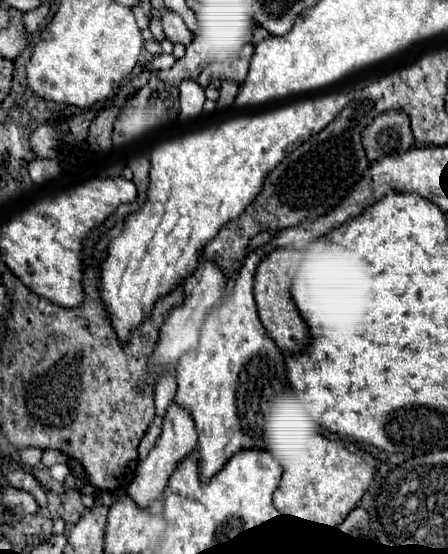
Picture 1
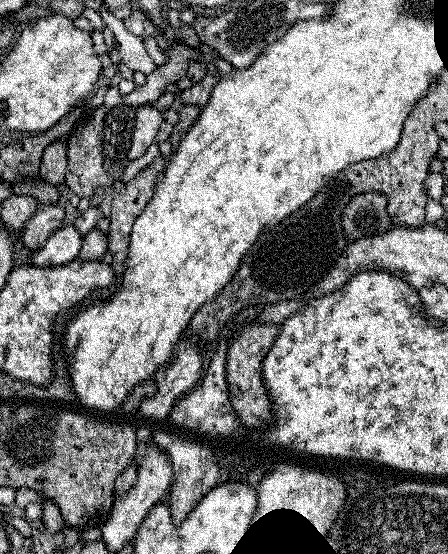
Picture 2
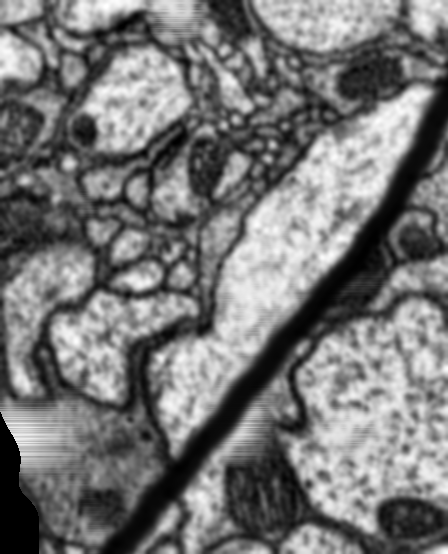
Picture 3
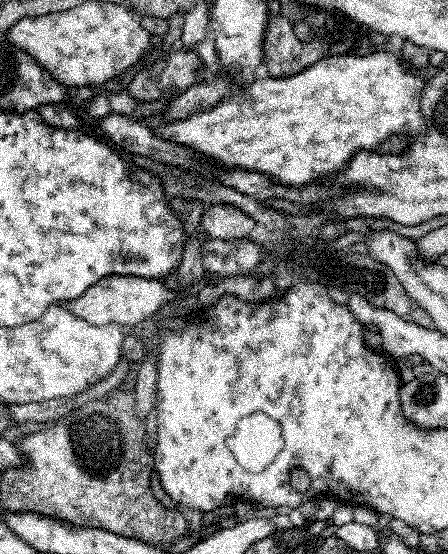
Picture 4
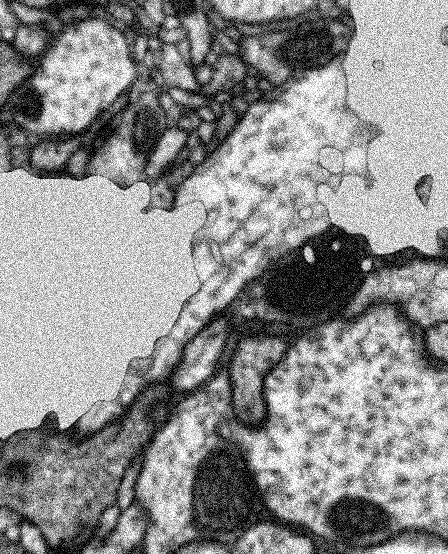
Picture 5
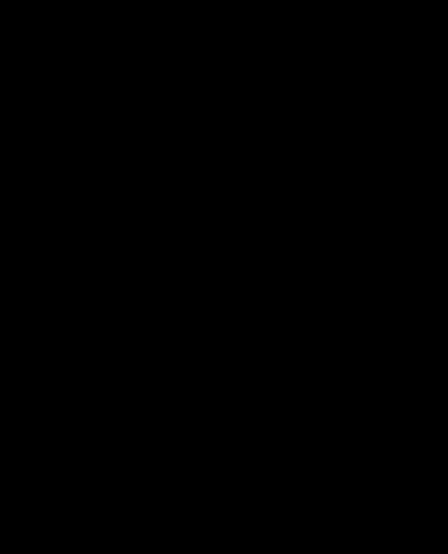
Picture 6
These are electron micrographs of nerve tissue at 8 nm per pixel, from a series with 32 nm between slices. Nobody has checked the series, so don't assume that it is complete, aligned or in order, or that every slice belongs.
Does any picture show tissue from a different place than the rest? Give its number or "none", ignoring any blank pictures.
4

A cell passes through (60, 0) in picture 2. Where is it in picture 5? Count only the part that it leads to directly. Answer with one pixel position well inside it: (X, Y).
(118, 11)

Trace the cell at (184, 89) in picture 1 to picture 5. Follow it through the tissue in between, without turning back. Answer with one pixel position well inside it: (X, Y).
(175, 140)

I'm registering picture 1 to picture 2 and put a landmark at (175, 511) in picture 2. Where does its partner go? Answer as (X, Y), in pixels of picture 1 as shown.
(200, 475)

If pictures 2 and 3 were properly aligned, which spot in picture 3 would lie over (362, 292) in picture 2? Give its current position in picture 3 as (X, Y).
(408, 317)

